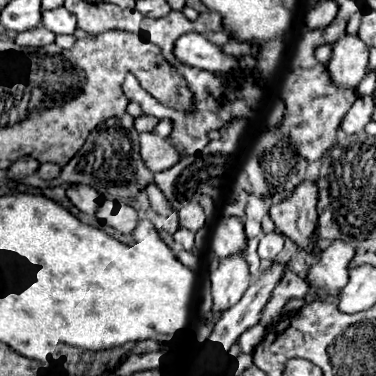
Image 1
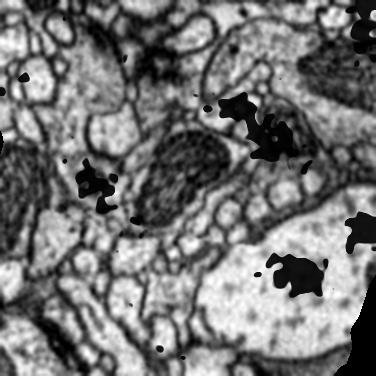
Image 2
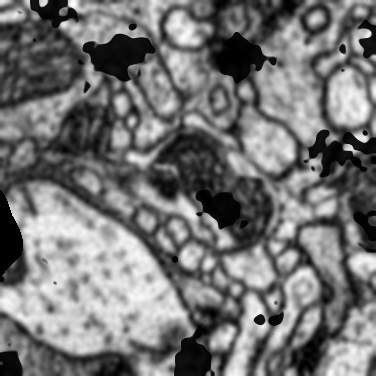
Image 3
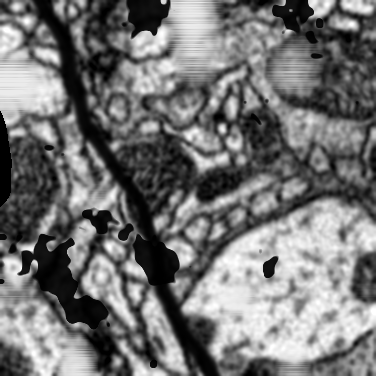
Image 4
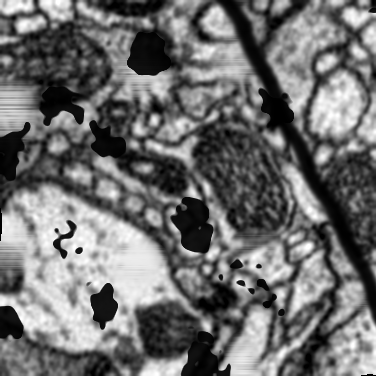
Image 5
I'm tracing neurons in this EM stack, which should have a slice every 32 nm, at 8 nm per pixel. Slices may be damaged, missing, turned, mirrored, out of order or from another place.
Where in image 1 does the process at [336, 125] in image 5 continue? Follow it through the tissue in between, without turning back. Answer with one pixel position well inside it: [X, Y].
[350, 61]

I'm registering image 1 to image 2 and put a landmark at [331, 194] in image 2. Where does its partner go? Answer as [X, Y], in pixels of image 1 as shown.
[60, 208]

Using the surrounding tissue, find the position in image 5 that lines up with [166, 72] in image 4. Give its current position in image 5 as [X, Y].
[203, 59]

